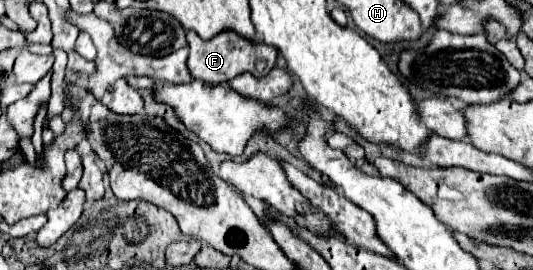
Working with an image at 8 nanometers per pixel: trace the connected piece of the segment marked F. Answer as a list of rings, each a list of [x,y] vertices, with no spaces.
[[[188,30],[186,40],[188,40],[188,48],[190,48],[188,70],[196,80],[202,80],[202,82],[220,84],[220,82],[232,80],[234,76],[238,76],[242,72],[250,72],[256,78],[262,78],[276,64],[276,54],[278,54],[276,48],[266,46],[264,42],[252,42],[234,30],[224,30],[210,40],[202,40],[198,34],[192,34],[192,30]]]

